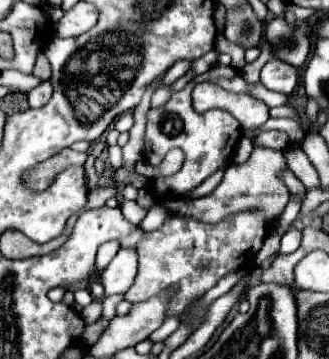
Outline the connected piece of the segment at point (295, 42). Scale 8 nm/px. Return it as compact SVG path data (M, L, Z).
M274 18L268 24L266 40L272 44L276 58L300 68L310 52L308 30L304 26L290 28L284 18Z

